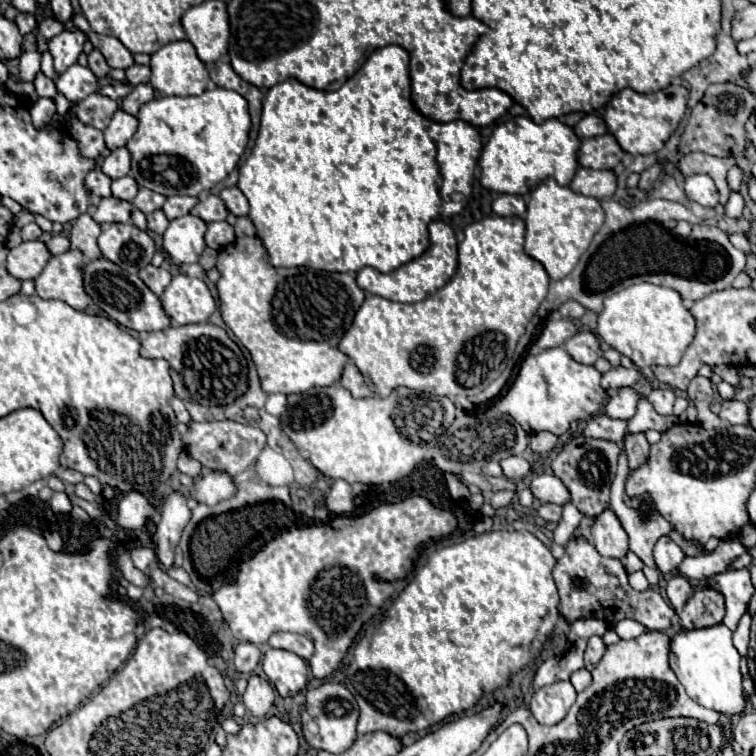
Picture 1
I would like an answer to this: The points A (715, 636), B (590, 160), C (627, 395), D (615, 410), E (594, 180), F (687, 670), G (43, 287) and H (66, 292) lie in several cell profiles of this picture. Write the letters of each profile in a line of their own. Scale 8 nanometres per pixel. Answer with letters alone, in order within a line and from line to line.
A F
B
C D
E
G H

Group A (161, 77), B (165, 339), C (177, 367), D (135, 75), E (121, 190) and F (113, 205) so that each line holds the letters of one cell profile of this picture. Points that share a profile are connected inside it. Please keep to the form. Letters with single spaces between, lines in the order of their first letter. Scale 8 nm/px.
A
B C
D
E
F

